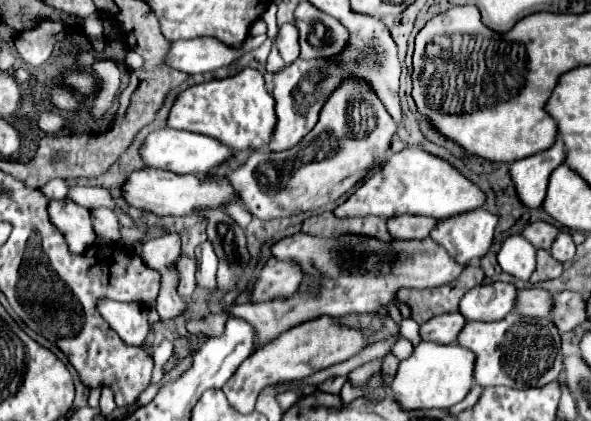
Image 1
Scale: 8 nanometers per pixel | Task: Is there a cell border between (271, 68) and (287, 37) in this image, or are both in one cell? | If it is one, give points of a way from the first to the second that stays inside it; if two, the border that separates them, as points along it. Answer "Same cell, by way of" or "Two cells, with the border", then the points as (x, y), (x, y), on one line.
Two cells, with the border (275, 42), (278, 52), (282, 57), (282, 60), (284, 60), (284, 62), (287, 63), (287, 65)

